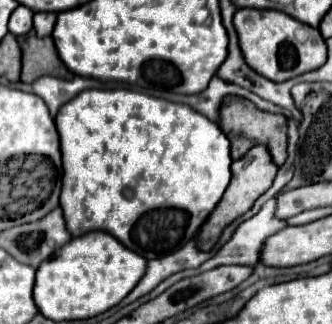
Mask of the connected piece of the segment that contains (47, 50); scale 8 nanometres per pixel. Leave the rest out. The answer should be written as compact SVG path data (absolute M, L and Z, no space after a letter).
M34 31L18 37L18 43L22 47L22 77L20 81L30 83L36 81L42 75L56 75L70 79L72 73L68 67L60 61L52 37L38 37Z

